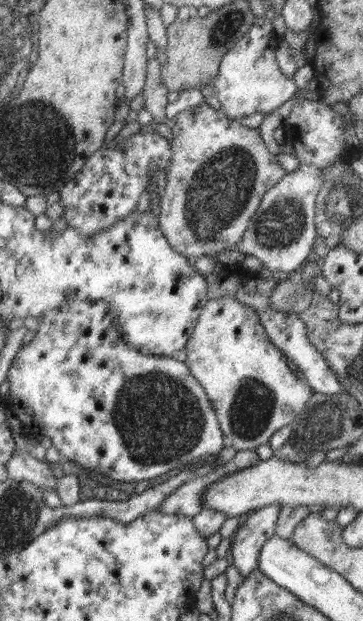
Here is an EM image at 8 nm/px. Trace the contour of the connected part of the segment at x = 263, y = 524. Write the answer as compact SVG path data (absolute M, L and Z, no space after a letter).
M269 505L251 514L251 517L236 529L236 541L233 541L233 567L240 576L249 575L252 569L258 568L259 551L267 540L276 535L275 527L281 506Z

